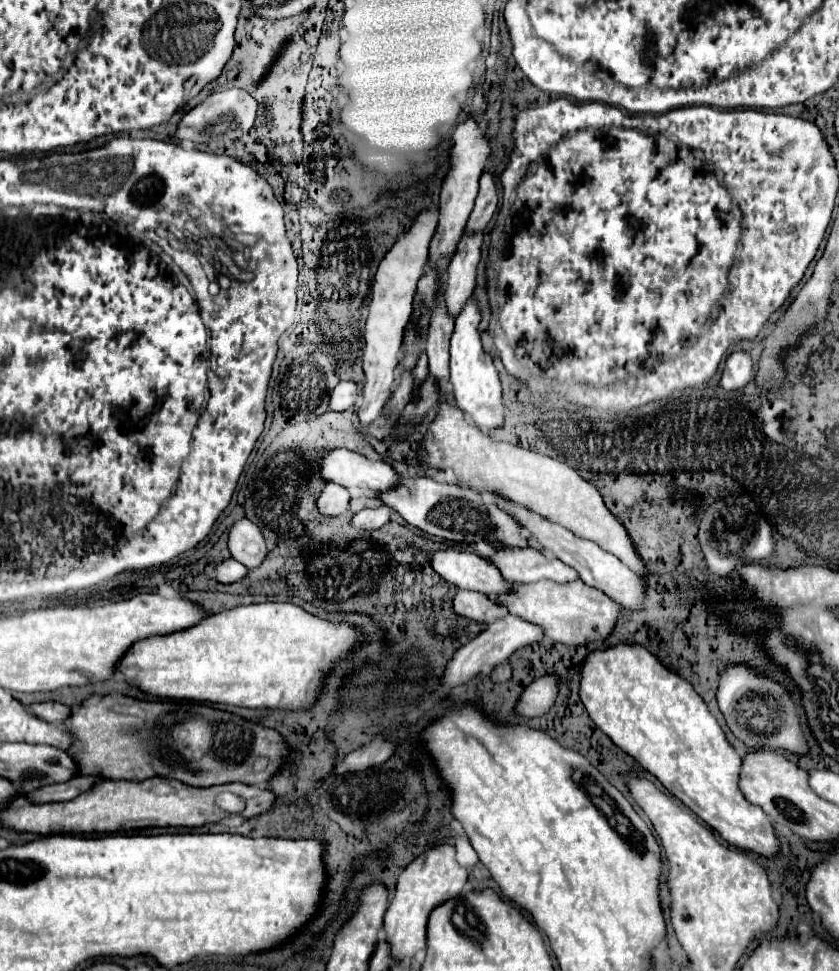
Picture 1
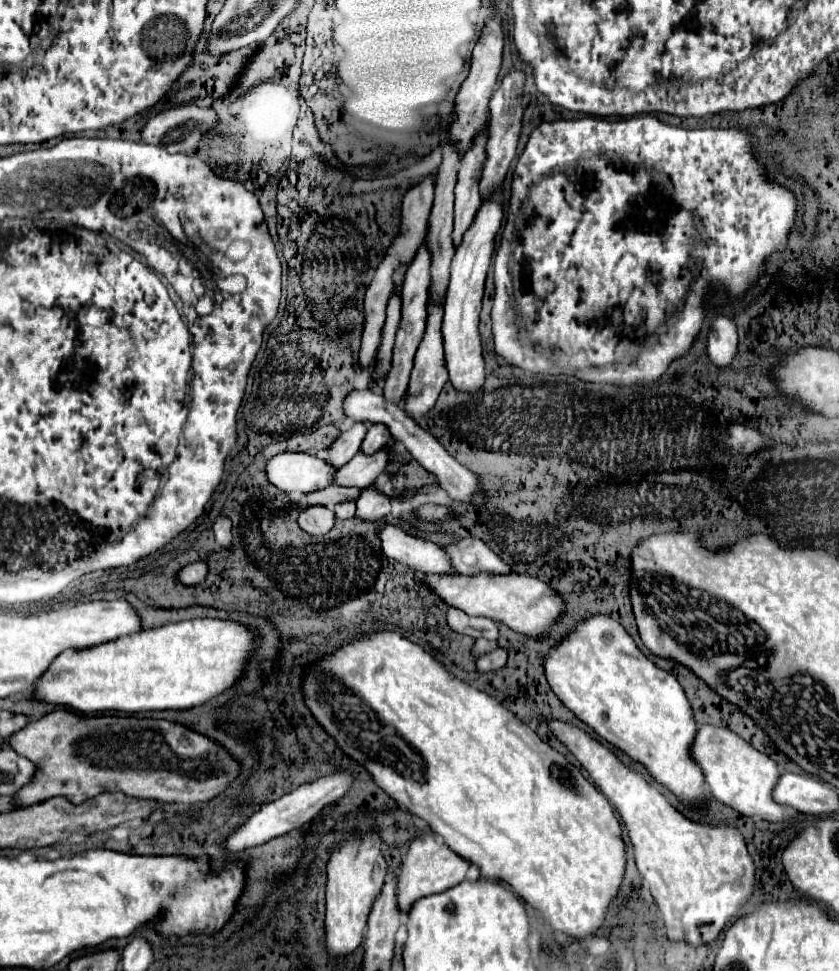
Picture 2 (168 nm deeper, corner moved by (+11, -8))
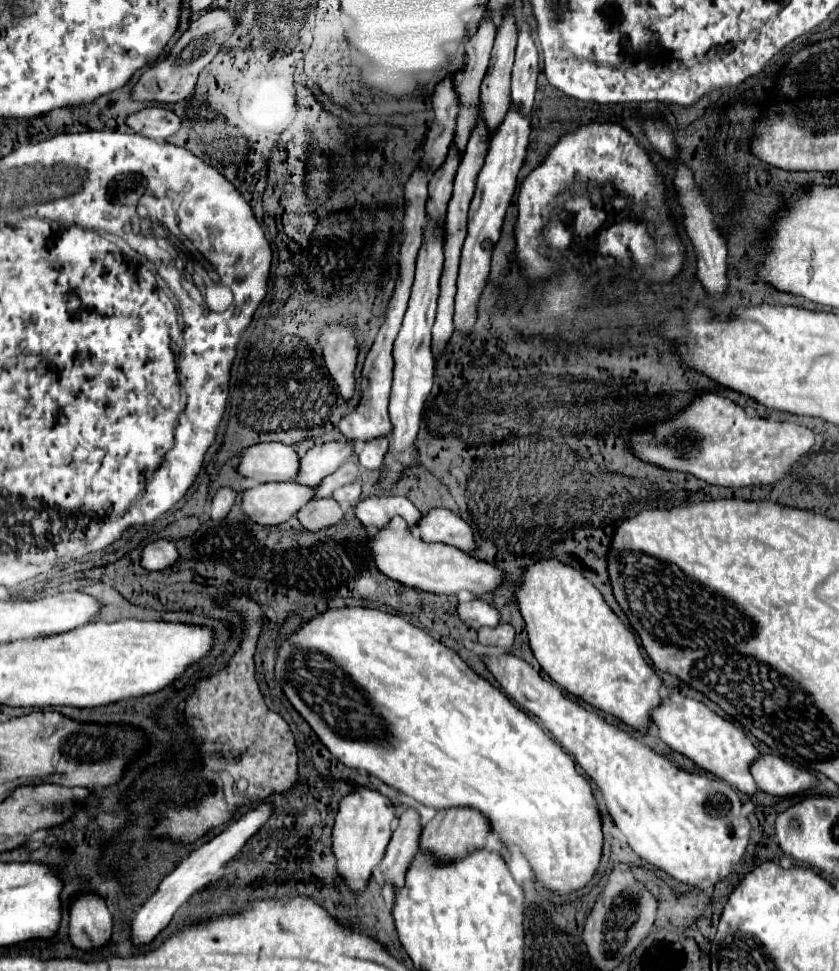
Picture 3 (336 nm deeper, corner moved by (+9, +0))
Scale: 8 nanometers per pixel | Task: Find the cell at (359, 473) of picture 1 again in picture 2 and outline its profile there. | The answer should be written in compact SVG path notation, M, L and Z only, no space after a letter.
M279 453L267 463L269 481L289 495L313 493L335 483L337 469L309 453Z

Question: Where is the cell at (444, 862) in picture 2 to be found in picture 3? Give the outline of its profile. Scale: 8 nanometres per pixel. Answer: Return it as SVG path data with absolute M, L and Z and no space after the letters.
M449 807L449 809L437 811L437 815L423 827L421 849L431 851L435 857L443 861L455 861L475 849L481 849L489 833L491 833L489 819L481 815L481 811L473 807Z

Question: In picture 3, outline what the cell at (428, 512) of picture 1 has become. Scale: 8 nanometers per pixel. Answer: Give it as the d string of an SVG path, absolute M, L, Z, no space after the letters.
M293 481L255 485L243 493L241 511L259 525L281 525L313 499L313 491Z

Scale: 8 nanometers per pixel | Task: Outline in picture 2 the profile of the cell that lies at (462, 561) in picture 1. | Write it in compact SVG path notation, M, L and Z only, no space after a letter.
M387 525L379 533L385 555L405 563L417 573L425 575L453 575L453 565L449 555L431 541L417 539L393 525Z

